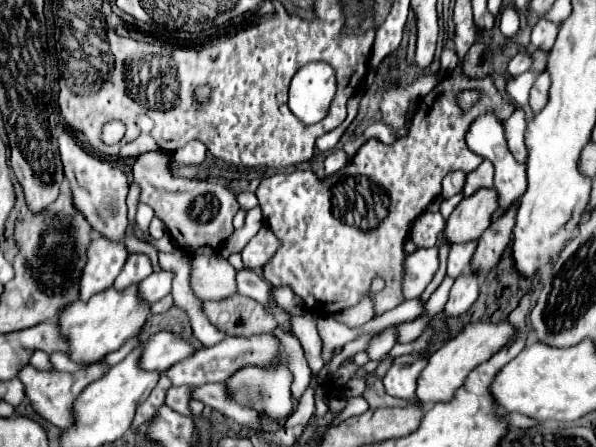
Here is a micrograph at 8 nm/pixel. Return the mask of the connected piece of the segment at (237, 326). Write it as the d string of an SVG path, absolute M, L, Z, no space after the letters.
M233 295L223 301L205 301L203 311L207 319L227 337L251 337L271 333L277 321L251 297Z

